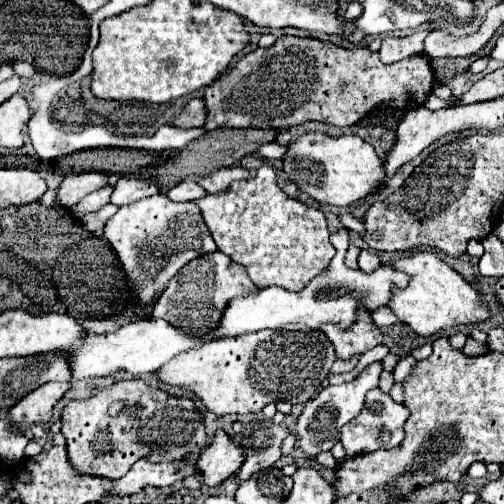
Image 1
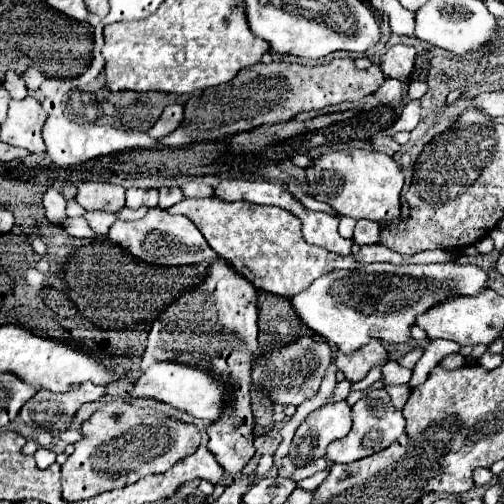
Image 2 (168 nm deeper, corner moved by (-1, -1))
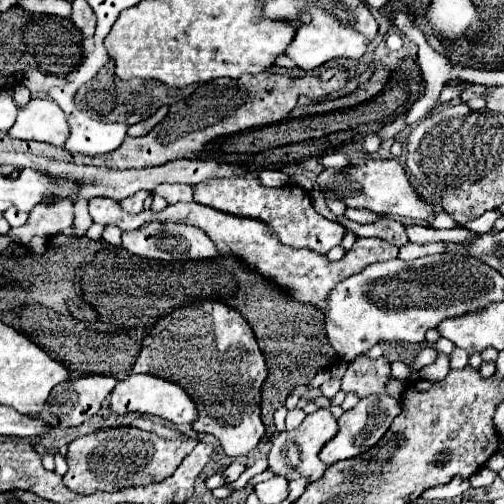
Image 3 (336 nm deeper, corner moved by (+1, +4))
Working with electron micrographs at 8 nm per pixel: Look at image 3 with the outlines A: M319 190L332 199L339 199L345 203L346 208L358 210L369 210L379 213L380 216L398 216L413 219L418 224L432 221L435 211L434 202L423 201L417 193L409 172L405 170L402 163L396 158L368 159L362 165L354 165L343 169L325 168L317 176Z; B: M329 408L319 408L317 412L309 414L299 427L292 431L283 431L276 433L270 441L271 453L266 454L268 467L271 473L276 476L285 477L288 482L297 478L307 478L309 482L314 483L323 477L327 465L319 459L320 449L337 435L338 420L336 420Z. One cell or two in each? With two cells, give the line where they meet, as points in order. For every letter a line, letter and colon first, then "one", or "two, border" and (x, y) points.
A: one
B: one

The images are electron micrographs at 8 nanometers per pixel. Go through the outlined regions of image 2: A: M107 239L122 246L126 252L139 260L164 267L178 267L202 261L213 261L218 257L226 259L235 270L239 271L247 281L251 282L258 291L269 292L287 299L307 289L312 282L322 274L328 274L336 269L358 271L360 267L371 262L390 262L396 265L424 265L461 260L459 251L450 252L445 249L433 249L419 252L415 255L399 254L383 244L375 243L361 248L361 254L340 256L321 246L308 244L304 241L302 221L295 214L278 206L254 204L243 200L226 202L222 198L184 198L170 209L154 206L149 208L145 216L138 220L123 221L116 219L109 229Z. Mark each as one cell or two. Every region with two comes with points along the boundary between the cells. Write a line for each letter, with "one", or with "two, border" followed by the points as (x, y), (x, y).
A: two, border (168, 209), (170, 213), (184, 214), (218, 256)

